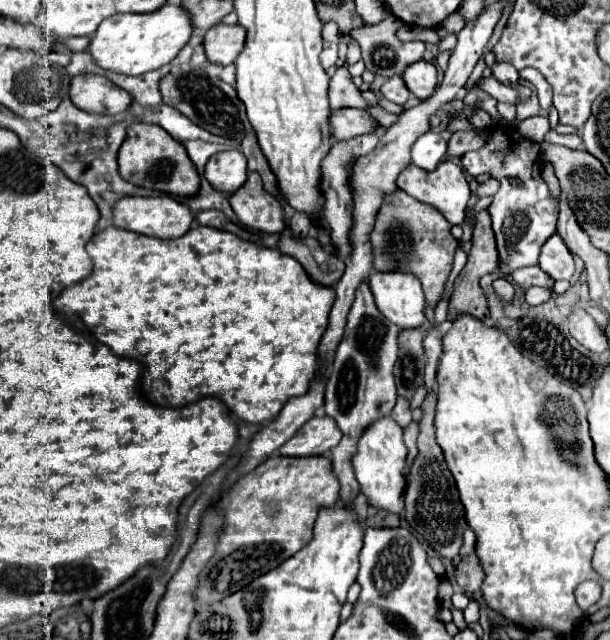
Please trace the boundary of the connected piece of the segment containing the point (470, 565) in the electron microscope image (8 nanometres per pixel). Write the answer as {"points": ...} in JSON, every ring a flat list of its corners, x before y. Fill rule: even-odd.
{"points":[[472,528,464,532,464,544,462,544,460,556,462,556,462,562,456,566,456,582,462,592,472,594,484,582,484,570,476,556,476,536]]}

